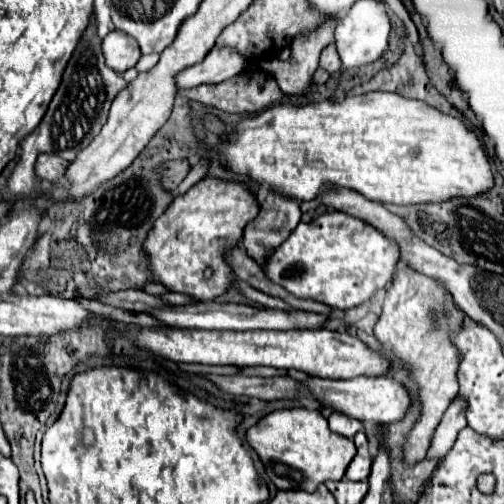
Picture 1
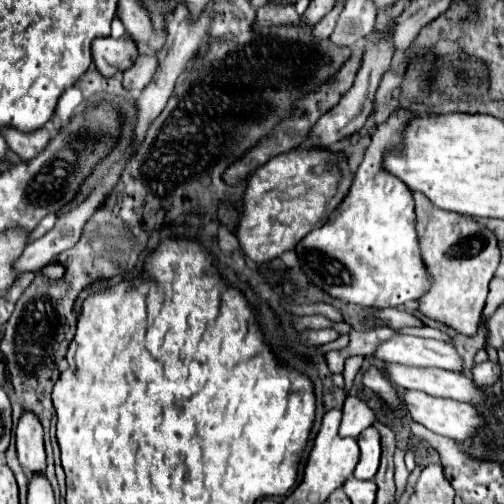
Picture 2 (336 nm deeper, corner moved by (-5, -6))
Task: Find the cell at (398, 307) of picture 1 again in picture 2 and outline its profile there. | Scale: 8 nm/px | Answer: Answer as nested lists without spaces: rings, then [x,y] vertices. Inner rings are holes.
[[[416,193],[416,233],[422,261],[430,275],[430,289],[418,299],[418,311],[462,335],[476,335],[488,295],[488,283],[498,267],[500,251],[488,227],[474,219],[434,207],[424,195]]]

